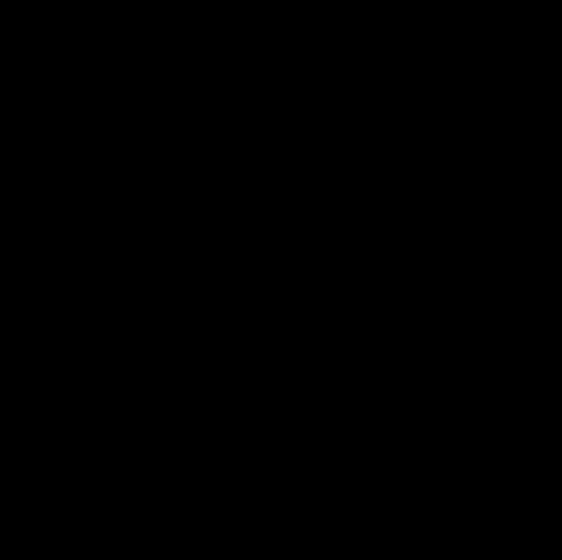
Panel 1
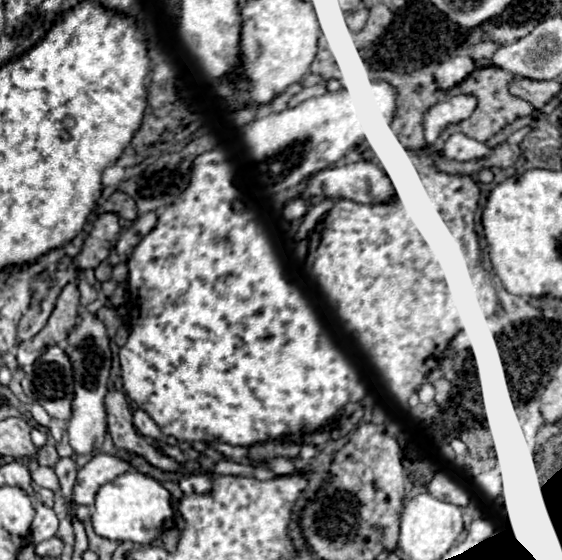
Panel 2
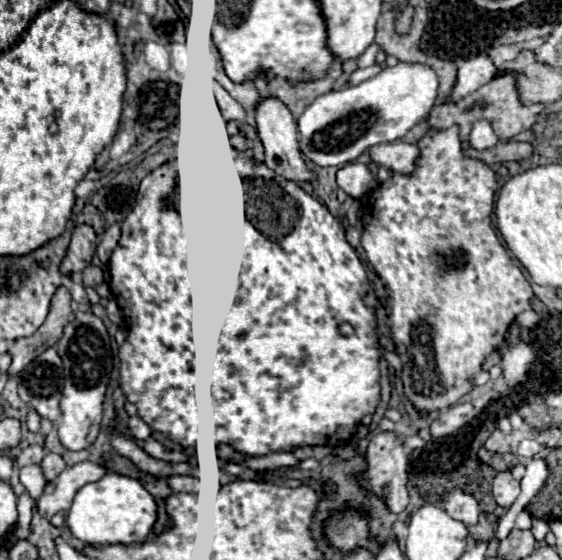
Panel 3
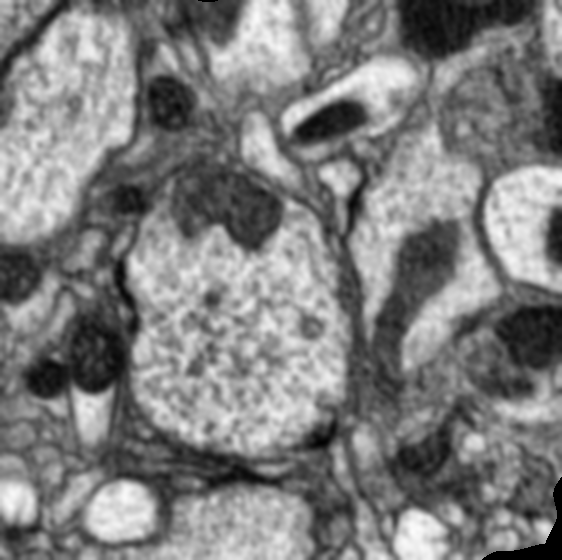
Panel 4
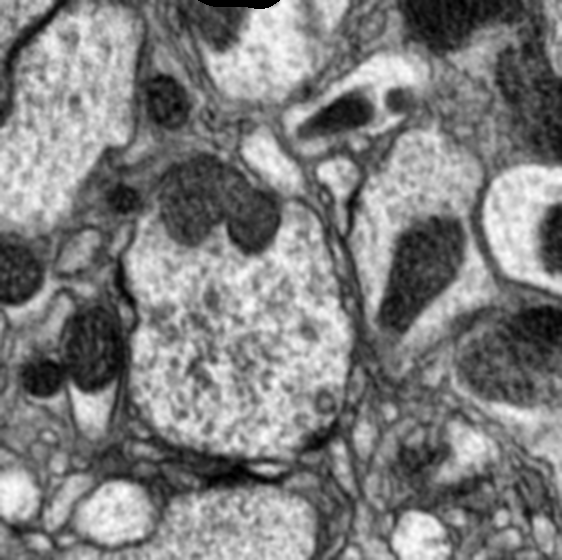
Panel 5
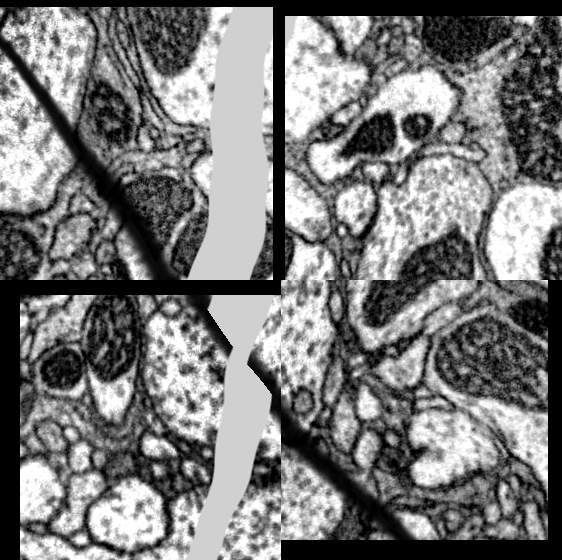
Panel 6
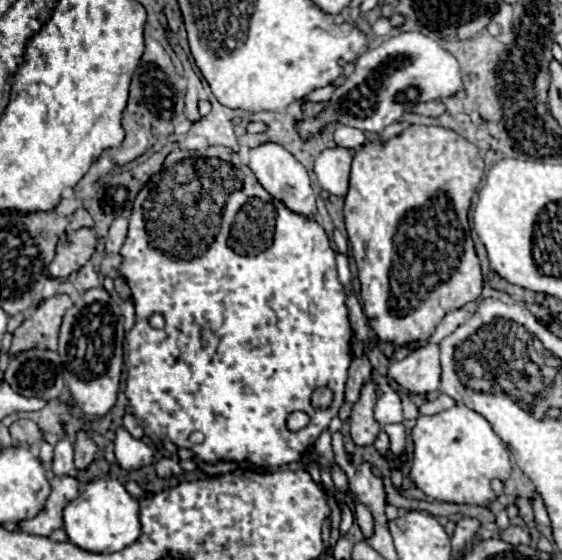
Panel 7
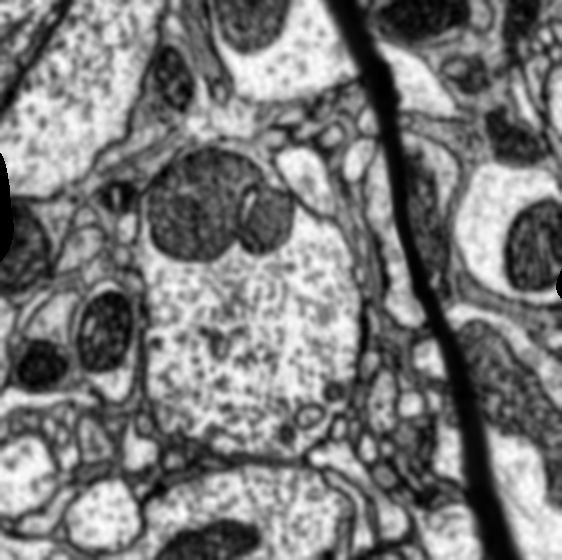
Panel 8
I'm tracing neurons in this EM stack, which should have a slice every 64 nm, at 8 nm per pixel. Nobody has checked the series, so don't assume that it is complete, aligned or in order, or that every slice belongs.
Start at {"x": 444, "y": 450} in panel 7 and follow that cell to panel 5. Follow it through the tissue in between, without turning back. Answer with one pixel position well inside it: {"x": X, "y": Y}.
{"x": 471, "y": 450}

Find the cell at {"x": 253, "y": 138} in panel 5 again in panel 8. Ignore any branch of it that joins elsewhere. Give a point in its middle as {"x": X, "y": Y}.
{"x": 304, "y": 170}

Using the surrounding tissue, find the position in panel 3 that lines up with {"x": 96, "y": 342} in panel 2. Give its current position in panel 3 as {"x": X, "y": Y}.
{"x": 95, "y": 343}

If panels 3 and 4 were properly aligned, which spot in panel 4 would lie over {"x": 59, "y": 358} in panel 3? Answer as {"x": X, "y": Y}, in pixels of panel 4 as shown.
{"x": 67, "y": 358}

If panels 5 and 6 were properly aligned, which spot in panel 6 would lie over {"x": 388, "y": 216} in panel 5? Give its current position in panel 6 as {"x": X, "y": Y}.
{"x": 400, "y": 246}

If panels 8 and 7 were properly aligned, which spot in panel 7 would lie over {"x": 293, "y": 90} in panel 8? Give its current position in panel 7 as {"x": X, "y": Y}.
{"x": 265, "y": 100}

